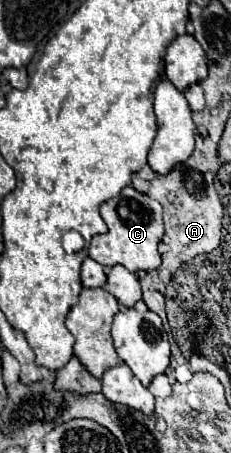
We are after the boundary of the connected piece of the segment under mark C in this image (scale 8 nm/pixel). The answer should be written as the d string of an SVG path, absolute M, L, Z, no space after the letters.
M124 187L116 197L108 199L100 207L100 215L104 223L108 225L106 235L96 235L90 241L90 257L104 265L124 265L130 273L136 271L154 271L160 267L160 253L158 253L158 243L164 235L164 225L162 225L162 207L158 201L150 199L144 193L138 193L134 187Z

